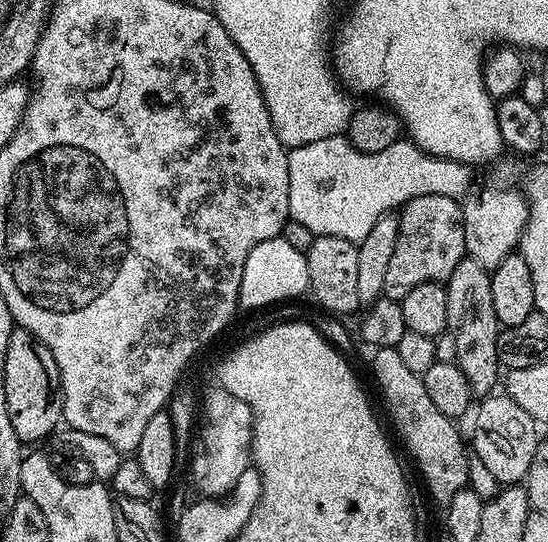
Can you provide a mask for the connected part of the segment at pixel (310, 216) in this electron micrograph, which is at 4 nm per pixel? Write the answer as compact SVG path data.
M346 136L317 139L317 143L290 150L287 162L290 220L309 227L316 237L337 235L337 239L357 243L369 235L377 219L421 195L445 195L462 202L472 192L472 166L429 155L410 139L401 139L393 147L376 153L357 151Z

